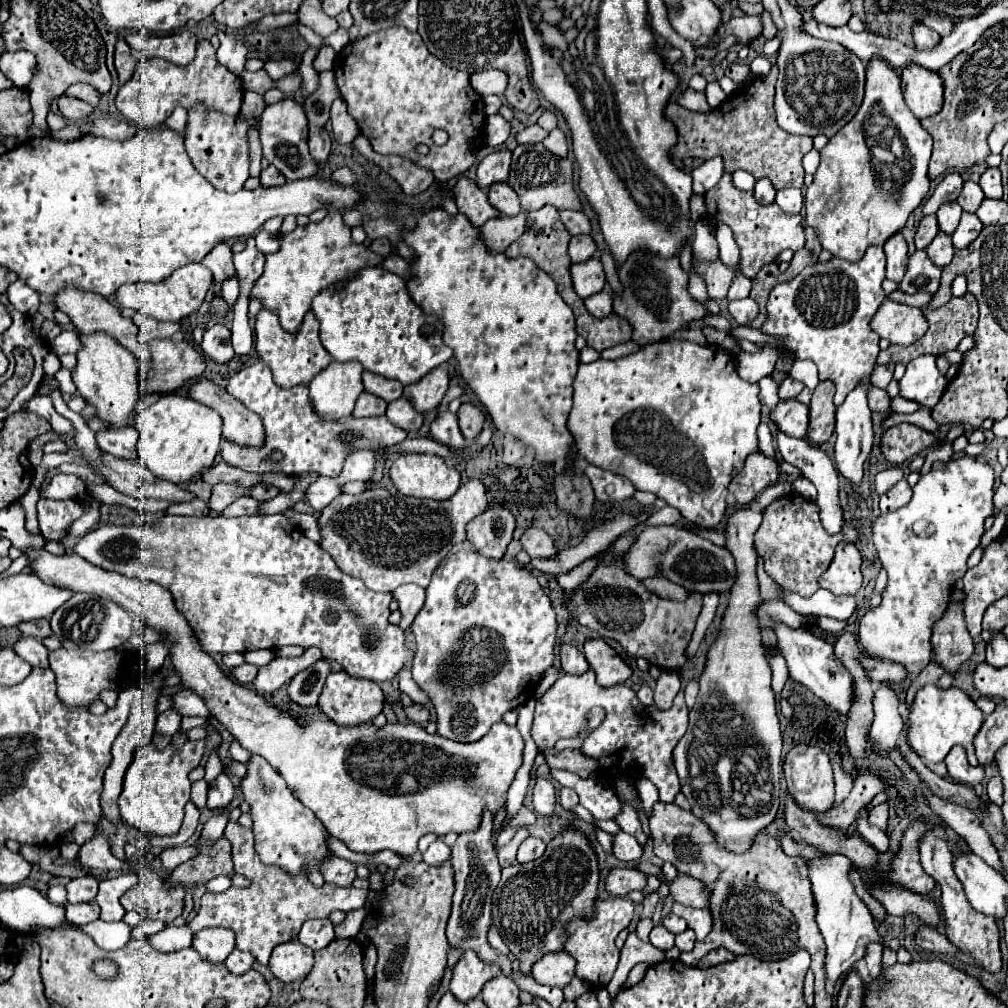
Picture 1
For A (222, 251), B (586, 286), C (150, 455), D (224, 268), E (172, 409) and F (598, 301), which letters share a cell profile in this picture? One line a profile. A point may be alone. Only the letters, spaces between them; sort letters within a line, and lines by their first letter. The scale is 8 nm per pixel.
A D
B
C E
F

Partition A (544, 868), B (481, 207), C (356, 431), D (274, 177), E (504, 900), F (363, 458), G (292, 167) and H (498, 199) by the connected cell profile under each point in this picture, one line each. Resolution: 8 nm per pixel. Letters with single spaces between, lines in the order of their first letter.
A E
B
C
D
F
G
H

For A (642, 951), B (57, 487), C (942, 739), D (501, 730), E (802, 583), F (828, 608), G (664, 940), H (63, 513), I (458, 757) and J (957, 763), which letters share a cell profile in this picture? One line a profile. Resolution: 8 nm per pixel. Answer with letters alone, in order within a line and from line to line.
A
B
C
D I
E
F
G
H
J

